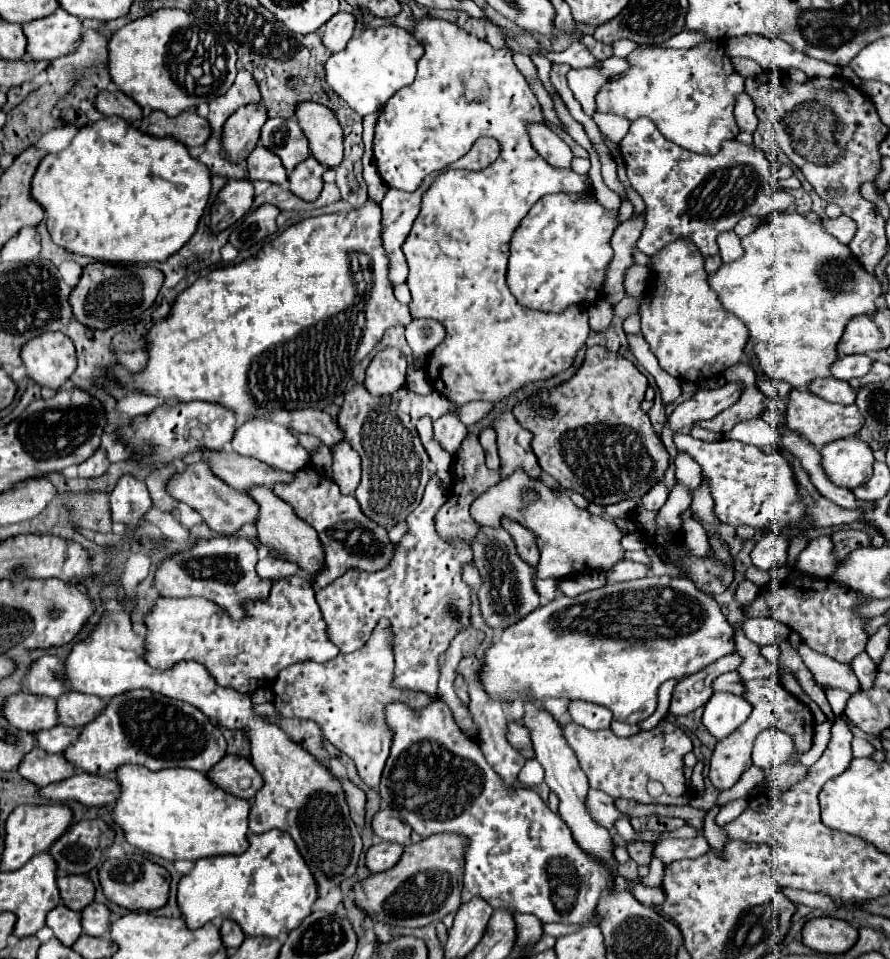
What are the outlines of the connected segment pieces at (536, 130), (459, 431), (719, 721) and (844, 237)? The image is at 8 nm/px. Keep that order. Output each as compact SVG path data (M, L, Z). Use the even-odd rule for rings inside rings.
M531 125L529 129L533 147L537 147L537 153L555 169L571 169L573 151L569 145L557 137L547 125Z
M449 411L441 419L433 421L433 431L435 431L435 439L449 453L457 453L457 449L461 447L461 443L465 441L465 437L469 433L467 427L459 421L457 411Z
M713 693L713 697L705 703L703 725L715 739L725 739L741 723L745 723L749 715L751 705L743 697L731 693Z
M841 215L837 219L821 219L821 225L829 235L839 239L839 243L843 243L843 245L847 245L853 239L853 233L857 229L855 221L845 215Z

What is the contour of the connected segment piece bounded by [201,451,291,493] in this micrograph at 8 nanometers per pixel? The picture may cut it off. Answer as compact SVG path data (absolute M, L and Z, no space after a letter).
M201 451L201 455L209 459L215 475L241 493L259 485L273 489L277 483L291 483L291 473L273 469L253 457L241 457L235 451Z

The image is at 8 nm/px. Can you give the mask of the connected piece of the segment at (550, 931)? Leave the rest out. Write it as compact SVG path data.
M547 923L547 925L543 927L543 931L545 931L547 935L553 935L553 937L561 937L561 935L567 935L567 933L575 933L575 931L579 931L579 927L577 927L577 925L561 925L561 923Z

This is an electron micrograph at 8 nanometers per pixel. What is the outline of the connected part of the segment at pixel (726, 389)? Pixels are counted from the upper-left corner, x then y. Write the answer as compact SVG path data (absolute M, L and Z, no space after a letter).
M727 383L717 389L703 389L697 391L691 399L685 403L677 405L673 415L669 417L669 423L673 429L683 429L683 427L693 427L695 421L701 419L713 419L717 413L729 409L737 399L741 397L743 389L737 383Z

